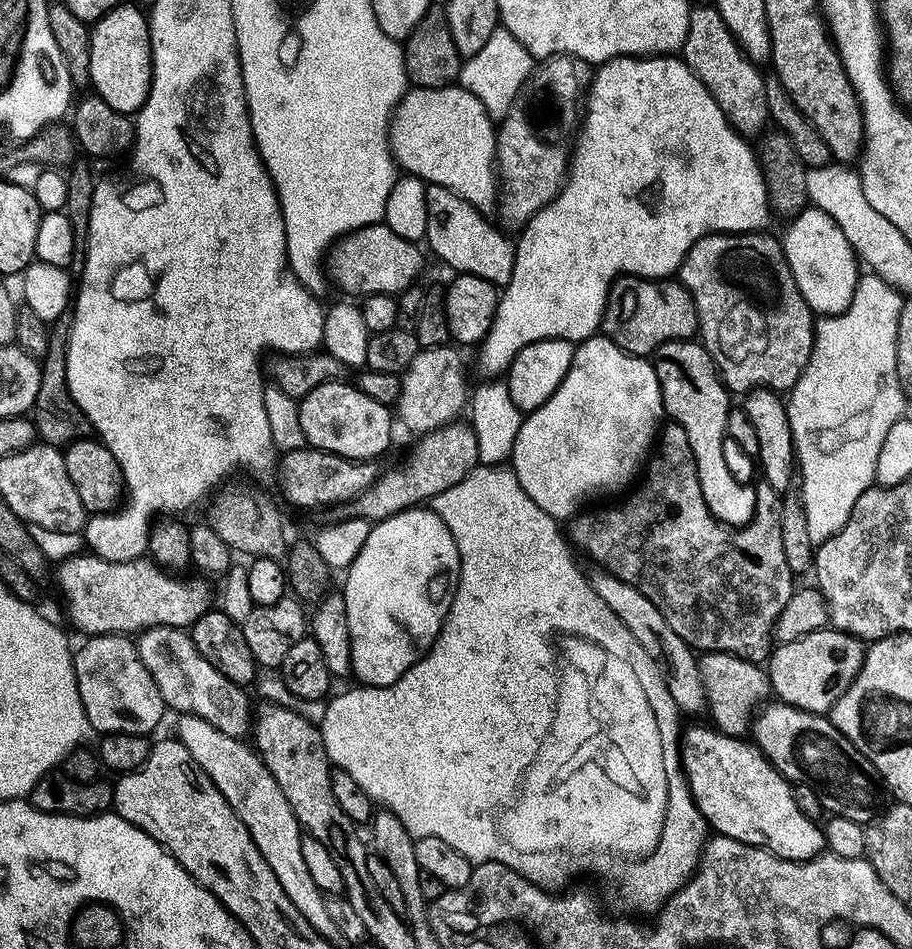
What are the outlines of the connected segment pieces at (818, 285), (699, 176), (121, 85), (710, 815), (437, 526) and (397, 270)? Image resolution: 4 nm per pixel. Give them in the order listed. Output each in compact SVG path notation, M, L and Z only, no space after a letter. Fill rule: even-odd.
M805 208L797 216L791 217L789 224L792 225L782 235L782 247L798 290L813 313L837 316L850 306L856 293L856 281L862 275L861 269L856 269L858 257L855 248L850 246L846 234L842 234L838 222L817 208Z
M675 55L670 56L615 56L612 60L606 60L603 64L599 65L595 69L592 83L588 86L586 93L586 103L582 108L582 123L578 128L578 135L575 137L574 143L570 148L570 163L568 166L568 179L564 181L564 187L560 189L560 193L551 200L542 210L538 210L538 214L534 214L532 219L524 225L522 231L519 233L520 240L515 241L516 246L516 265L514 266L514 274L510 278L510 282L503 285L502 295L498 302L498 310L494 314L494 322L490 326L490 330L486 334L486 338L480 341L478 345L478 351L480 351L480 368L485 372L485 377L496 378L501 374L507 373L508 368L512 364L512 360L515 356L522 351L528 344L533 344L539 340L571 340L573 342L579 342L582 340L589 340L590 337L597 335L601 331L602 321L604 318L604 307L608 304L608 291L611 290L612 284L619 277L626 276L638 276L641 278L668 278L673 275L679 269L680 263L688 257L689 250L694 246L694 242L698 242L709 234L715 234L717 232L758 232L765 227L764 219L770 216L770 205L768 203L768 187L764 184L764 173L760 170L760 161L757 153L754 151L747 139L741 136L739 132L733 128L731 122L729 122L722 114L722 110L718 106L718 102L714 102L714 98L706 90L706 86L702 86L702 82L696 77L692 71L684 63L683 59L677 58Z
M128 2L112 8L101 20L91 25L92 41L90 42L90 74L88 79L95 95L100 96L114 110L125 114L135 114L146 102L152 89L152 39L148 29L149 17L144 16Z
M705 724L685 730L682 767L686 791L693 796L709 829L755 848L763 844L783 860L813 860L821 855L826 848L824 829L800 809L792 793L793 785L755 743L728 736ZM760 836L764 840L760 840Z
M428 506L407 508L372 524L366 546L346 570L342 585L350 626L352 676L361 685L385 688L430 650L460 584L454 534Z
M383 222L379 224L368 224L365 228L359 228L348 233L329 251L326 260L336 271L336 284L344 292L349 292L349 297L363 298L365 296L373 296L374 294L386 294L391 296L405 292L417 283L416 280L420 276L420 271L424 268L424 256L420 253L421 245L419 243L407 240L406 238L398 238L398 234L394 234L394 230L390 230L390 226Z

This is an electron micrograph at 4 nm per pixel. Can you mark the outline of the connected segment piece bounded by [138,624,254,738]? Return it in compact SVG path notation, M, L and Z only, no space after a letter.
M159 624L153 628L145 628L139 633L138 647L140 657L154 678L154 686L158 686L158 694L162 694L165 709L176 711L176 714L197 716L210 726L222 730L222 734L230 734L241 738L247 737L250 725L254 720L253 705L248 705L248 696L241 685L230 682L202 654L198 654L198 646L194 646L191 635L183 628L171 628Z

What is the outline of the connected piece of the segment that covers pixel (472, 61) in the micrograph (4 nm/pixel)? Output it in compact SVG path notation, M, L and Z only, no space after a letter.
M498 26L494 34L490 34L490 39L482 46L482 50L461 63L458 84L470 94L474 94L474 98L482 102L493 121L499 122L508 113L510 106L514 106L514 98L518 98L533 67L534 57L530 50L526 50L526 46L522 46L522 42L518 42L518 38L510 34L510 30Z

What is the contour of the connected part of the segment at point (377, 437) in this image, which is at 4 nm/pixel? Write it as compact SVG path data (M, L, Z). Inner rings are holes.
M335 380L314 386L314 390L310 390L310 394L306 394L298 403L298 422L302 422L302 434L313 448L338 454L347 460L376 460L392 444L393 409L382 402L374 402L374 398L367 396L355 383Z

